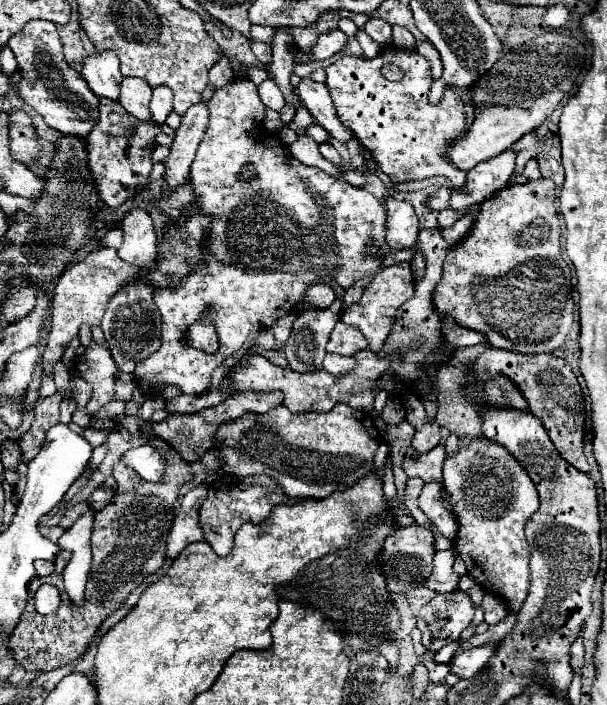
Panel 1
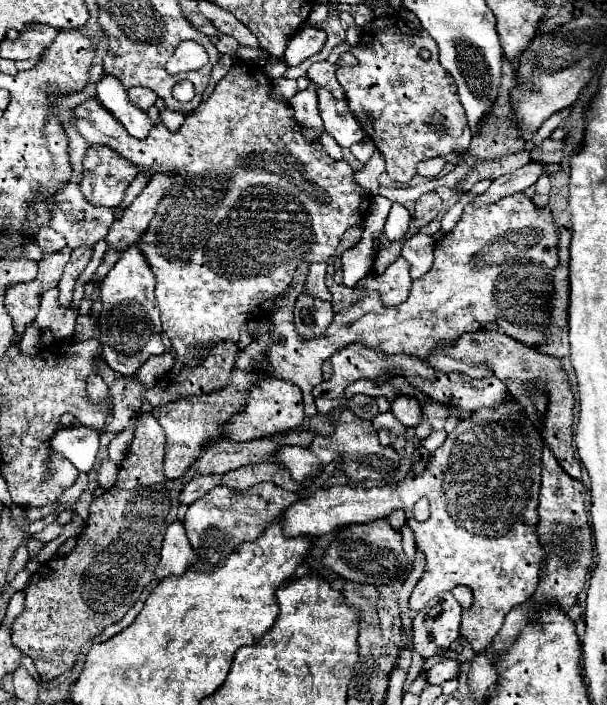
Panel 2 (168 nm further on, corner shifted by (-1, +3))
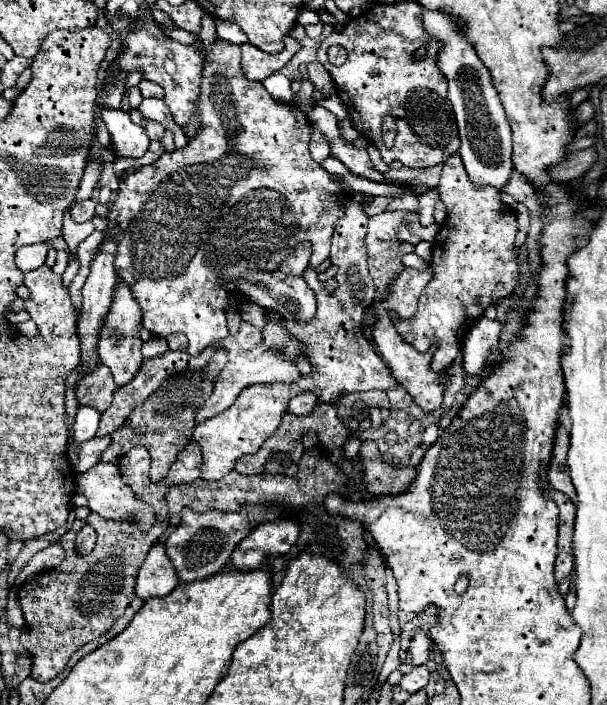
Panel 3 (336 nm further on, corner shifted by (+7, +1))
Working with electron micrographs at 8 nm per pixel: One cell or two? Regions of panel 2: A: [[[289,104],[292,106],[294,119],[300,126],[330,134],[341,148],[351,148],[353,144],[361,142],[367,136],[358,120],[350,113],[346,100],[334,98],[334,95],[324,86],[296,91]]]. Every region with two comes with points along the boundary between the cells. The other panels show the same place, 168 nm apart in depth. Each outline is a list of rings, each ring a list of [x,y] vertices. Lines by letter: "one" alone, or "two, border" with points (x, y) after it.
A: two, border (314, 88), (317, 98), (317, 110), (325, 131)

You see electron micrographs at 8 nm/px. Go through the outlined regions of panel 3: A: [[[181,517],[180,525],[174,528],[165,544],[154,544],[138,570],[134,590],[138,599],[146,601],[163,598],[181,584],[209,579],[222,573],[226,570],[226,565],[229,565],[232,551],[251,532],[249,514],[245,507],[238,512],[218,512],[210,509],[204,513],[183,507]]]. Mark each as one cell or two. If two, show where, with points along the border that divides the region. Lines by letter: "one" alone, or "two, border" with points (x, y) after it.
A: two, border (165, 544), (165, 554), (173, 565), (181, 583)

